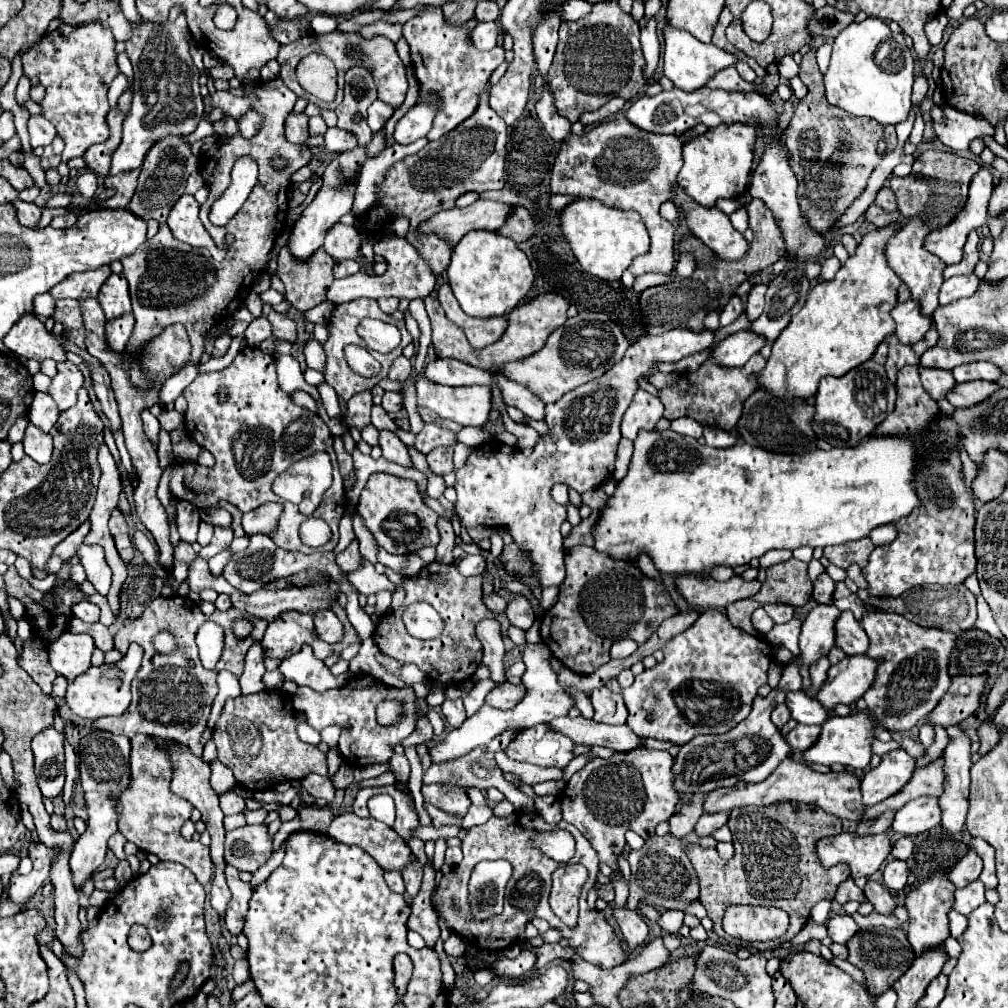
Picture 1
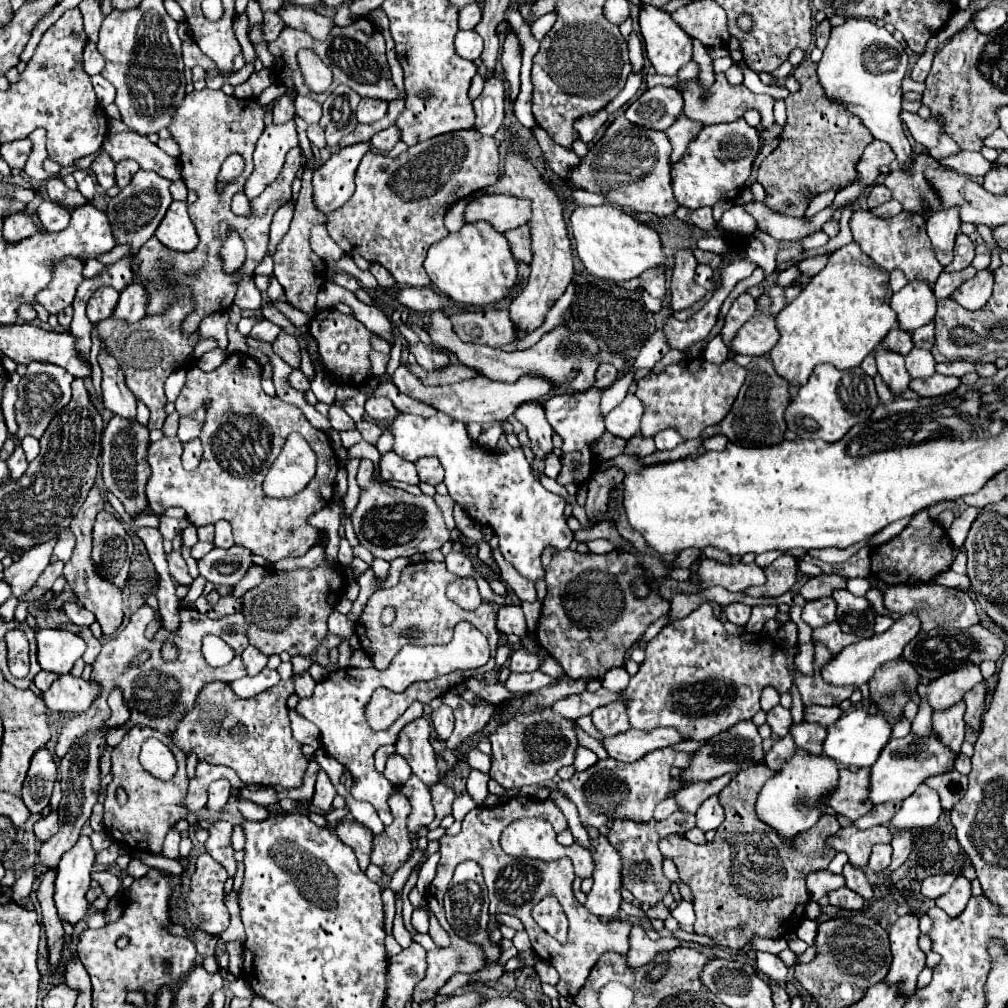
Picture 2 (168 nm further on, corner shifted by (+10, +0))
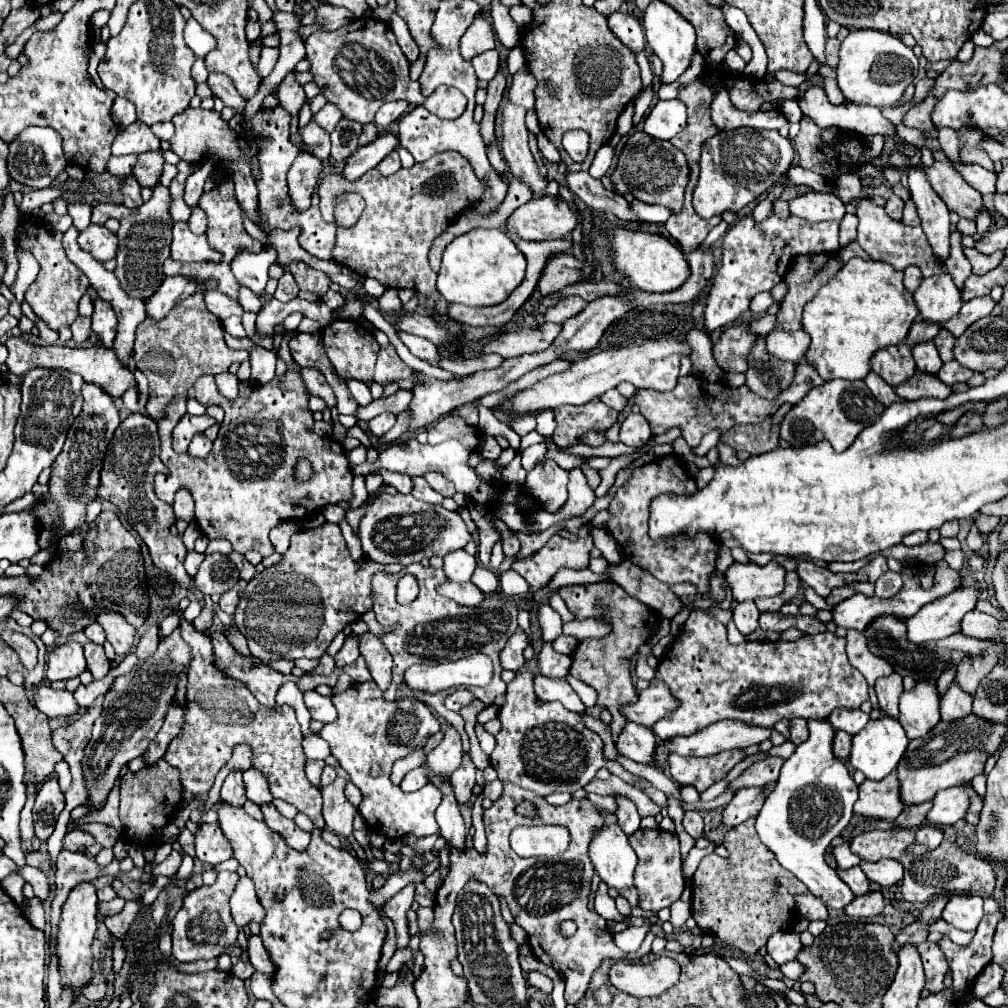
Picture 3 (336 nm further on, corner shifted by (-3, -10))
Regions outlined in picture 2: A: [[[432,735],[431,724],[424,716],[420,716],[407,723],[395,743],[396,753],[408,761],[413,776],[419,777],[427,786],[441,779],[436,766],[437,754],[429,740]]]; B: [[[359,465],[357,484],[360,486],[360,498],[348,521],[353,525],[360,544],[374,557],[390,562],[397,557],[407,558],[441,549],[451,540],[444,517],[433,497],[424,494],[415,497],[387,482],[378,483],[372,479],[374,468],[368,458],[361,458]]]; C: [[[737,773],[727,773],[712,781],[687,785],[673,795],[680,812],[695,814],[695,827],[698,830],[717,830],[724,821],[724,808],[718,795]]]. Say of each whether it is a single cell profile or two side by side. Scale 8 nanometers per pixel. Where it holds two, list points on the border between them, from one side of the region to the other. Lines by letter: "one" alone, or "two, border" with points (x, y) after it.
A: one
B: one
C: two, border (717, 796), (714, 794), (707, 798), (697, 808), (695, 814)

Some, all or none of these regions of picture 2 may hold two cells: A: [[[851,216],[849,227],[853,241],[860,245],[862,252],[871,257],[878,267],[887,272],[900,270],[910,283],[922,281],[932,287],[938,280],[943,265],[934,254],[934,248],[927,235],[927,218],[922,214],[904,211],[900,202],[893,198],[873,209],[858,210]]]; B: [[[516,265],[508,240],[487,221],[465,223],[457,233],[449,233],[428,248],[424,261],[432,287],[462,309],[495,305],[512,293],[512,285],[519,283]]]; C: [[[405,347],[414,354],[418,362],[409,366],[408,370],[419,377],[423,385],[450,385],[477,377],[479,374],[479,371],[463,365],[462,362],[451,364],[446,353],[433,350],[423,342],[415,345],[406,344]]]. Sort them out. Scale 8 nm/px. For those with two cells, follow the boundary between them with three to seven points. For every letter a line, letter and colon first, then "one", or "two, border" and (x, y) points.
A: two, border (869, 209), (875, 216), (881, 217), (894, 216), (903, 210)
B: one
C: two, border (417, 364), (429, 371), (435, 368), (444, 368), (451, 364)

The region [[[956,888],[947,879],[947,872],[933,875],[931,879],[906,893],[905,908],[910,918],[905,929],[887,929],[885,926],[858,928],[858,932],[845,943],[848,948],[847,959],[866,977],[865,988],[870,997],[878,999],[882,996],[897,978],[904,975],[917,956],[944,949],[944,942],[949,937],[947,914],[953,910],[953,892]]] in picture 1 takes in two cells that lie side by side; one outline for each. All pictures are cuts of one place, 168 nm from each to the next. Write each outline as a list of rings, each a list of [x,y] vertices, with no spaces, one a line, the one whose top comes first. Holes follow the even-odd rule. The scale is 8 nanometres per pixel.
[[[943,872],[933,875],[931,879],[922,882],[916,889],[906,893],[905,908],[910,917],[905,926],[906,938],[916,956],[944,949],[944,942],[949,937],[947,914],[953,910],[953,892],[956,888],[947,879],[947,872]]]
[[[885,926],[858,928],[858,932],[845,943],[845,946],[848,948],[848,961],[862,971],[866,977],[866,991],[874,999],[878,999],[890,989],[893,982],[904,975],[908,966],[912,965],[914,959],[917,959],[906,938],[904,927],[899,929],[887,929]]]

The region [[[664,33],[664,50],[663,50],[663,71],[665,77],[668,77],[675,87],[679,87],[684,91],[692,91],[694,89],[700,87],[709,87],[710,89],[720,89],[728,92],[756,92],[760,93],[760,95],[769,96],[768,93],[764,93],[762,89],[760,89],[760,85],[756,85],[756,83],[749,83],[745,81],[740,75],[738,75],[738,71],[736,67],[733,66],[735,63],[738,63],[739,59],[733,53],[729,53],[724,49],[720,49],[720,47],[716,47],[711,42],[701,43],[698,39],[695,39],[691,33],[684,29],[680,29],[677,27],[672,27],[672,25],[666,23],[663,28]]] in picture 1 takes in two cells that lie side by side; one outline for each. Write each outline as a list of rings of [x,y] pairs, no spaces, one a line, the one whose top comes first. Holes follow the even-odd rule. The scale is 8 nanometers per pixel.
[[[668,22],[664,25],[663,33],[663,74],[674,83],[673,85],[675,85],[675,87],[679,87],[684,91],[692,91],[704,87],[709,78],[713,77],[713,74],[739,61],[733,53],[720,49],[720,47],[716,47],[716,45],[713,45],[711,42],[708,44],[701,43],[688,31],[672,27]]]
[[[731,65],[721,69],[718,73],[713,74],[706,83],[706,87],[710,89],[720,89],[728,92],[756,92],[760,95],[769,96],[760,89],[760,85],[756,83],[749,83],[738,75],[736,67]]]

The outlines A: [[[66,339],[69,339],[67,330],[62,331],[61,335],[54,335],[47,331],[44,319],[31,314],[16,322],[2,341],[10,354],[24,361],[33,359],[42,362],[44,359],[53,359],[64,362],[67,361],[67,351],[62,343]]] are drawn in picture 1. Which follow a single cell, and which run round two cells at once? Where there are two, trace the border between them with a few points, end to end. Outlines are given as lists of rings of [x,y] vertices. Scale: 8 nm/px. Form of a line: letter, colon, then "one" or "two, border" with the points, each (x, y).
A: one

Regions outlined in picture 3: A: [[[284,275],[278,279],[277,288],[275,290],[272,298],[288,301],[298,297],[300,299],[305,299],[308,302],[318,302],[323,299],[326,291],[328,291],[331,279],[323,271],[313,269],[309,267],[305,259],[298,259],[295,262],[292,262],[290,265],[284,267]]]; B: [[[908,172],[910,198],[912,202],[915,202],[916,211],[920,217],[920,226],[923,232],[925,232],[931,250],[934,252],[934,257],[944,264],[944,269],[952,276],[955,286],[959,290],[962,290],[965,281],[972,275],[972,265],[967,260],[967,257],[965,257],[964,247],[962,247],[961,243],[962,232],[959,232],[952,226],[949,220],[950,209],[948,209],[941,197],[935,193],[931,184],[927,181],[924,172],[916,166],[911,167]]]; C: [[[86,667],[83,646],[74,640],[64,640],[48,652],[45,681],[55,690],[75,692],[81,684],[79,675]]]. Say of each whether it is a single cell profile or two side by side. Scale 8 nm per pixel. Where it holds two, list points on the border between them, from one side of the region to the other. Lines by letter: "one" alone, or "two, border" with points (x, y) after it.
A: two, border (285, 271), (287, 270), (294, 278), (298, 295)
B: two, border (954, 228), (949, 237), (950, 248), (944, 263)
C: two, border (78, 677), (69, 677), (49, 683)

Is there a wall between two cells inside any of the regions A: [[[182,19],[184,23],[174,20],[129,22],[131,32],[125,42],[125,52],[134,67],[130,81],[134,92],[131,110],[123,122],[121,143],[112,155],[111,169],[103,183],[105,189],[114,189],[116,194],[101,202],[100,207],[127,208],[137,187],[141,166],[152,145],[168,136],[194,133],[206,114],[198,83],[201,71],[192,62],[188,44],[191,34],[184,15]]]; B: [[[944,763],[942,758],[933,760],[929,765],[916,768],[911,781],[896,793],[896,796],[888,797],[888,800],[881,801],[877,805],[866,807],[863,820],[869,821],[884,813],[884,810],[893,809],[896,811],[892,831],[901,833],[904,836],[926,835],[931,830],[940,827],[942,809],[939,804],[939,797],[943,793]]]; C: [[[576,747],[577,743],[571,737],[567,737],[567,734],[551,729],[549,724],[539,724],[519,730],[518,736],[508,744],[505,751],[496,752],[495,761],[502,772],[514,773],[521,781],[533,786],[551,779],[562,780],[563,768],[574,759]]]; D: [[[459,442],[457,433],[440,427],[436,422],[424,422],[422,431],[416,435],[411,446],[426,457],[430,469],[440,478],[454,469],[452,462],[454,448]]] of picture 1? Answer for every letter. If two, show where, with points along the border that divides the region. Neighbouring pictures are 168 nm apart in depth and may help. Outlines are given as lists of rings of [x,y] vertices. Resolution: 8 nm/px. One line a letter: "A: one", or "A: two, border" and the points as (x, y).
A: two, border (140, 168), (131, 168), (109, 174)
B: two, border (938, 798), (933, 795), (923, 794), (908, 800), (896, 811)
C: two, border (504, 752), (511, 758), (521, 762), (562, 768)
D: two, border (452, 446), (442, 445), (434, 448), (425, 456)

